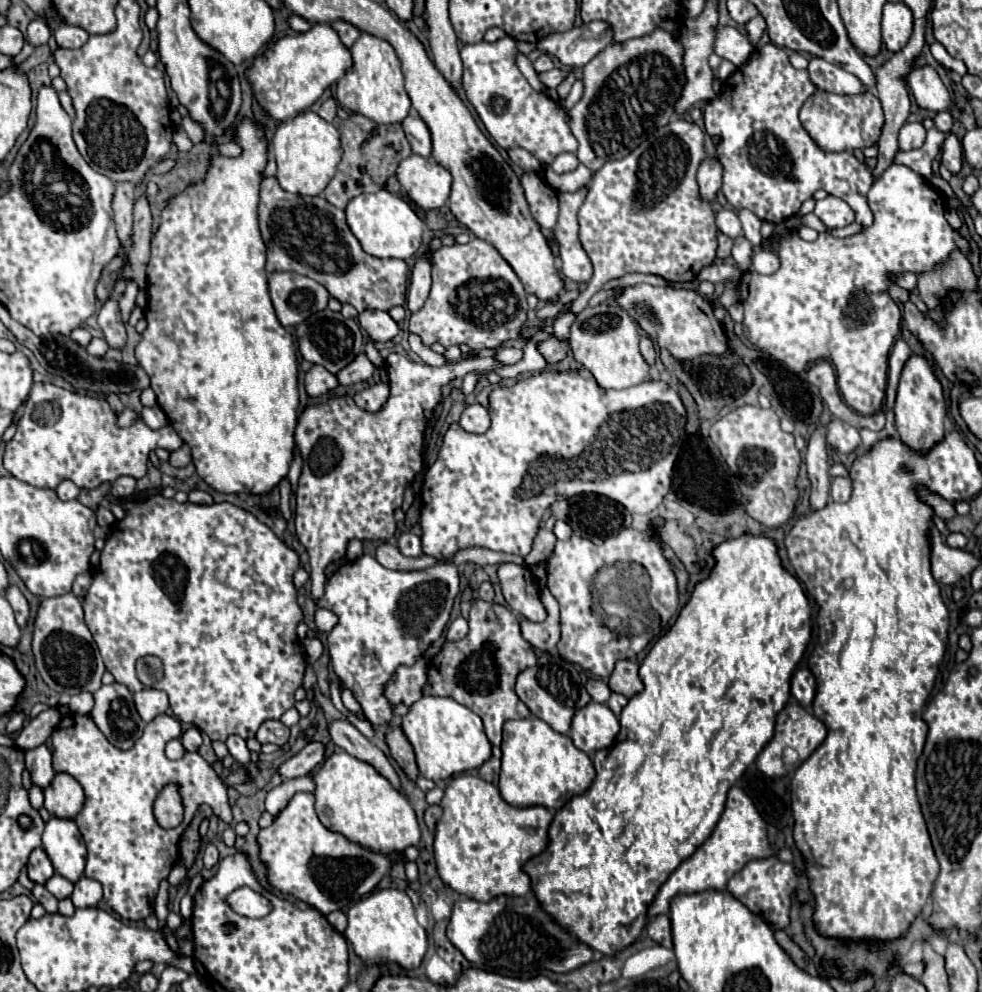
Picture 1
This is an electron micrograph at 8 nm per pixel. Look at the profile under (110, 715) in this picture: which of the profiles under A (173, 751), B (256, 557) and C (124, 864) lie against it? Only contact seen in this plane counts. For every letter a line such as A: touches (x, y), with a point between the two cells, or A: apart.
A: apart
B: touches (125, 686)
C: touches (110, 742)

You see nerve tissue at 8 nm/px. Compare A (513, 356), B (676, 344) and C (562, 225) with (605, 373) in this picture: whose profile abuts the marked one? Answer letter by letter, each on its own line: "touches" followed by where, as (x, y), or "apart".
A: apart
B: touches (624, 311)
C: apart

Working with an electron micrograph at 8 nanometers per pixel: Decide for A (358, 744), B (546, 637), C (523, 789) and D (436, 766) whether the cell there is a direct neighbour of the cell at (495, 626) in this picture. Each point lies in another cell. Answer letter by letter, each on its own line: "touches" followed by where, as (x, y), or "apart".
A: apart
B: touches (522, 635)
C: touches (510, 720)
D: touches (467, 708)

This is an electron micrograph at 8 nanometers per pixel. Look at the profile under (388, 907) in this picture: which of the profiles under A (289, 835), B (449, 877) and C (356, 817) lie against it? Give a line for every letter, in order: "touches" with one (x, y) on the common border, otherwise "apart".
A: touches (361, 899)
B: apart
C: apart

